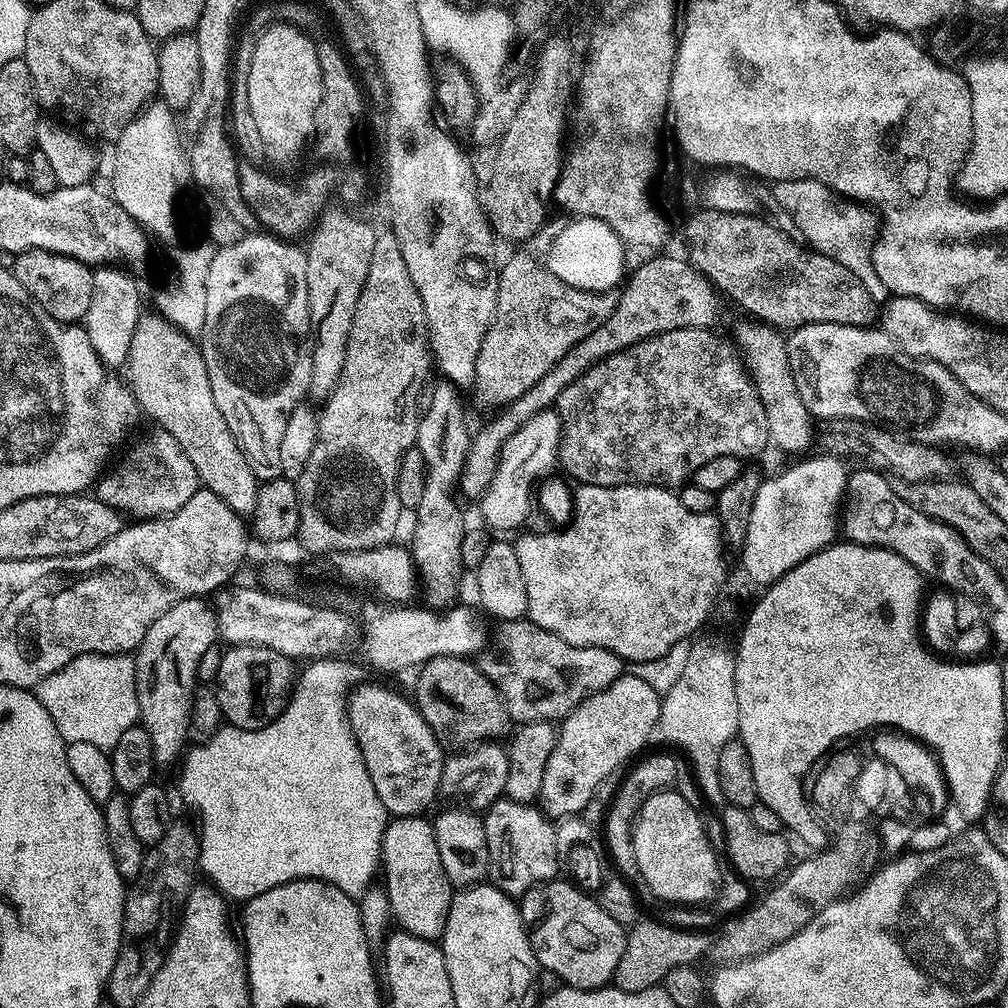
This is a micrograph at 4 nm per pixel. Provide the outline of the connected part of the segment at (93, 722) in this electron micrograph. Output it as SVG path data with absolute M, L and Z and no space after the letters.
M82 654L66 662L62 670L42 678L34 691L67 745L90 742L110 750L126 730L137 727L140 711L136 701L136 662L131 655Z

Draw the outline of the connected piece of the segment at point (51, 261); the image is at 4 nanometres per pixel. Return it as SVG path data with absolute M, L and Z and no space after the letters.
M30 250L21 252L11 261L12 273L26 286L26 290L56 320L63 324L75 324L83 321L90 309L91 294L93 293L93 269L81 260L72 256L54 254L46 250Z

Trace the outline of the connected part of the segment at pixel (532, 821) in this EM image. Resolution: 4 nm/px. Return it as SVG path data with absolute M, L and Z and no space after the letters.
M501 798L486 809L482 819L488 847L487 879L495 888L502 890L507 896L519 898L534 885L557 879L561 866L556 849L556 824L535 803L523 804L509 798Z

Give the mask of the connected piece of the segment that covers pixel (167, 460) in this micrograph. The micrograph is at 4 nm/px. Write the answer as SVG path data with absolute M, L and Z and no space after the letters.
M163 430L157 433L157 436L142 441L116 469L113 467L99 481L98 499L106 502L106 506L125 514L133 512L136 518L155 518L177 512L196 496L202 485L198 470L194 470L194 462L186 458L182 446L178 446L170 433Z

